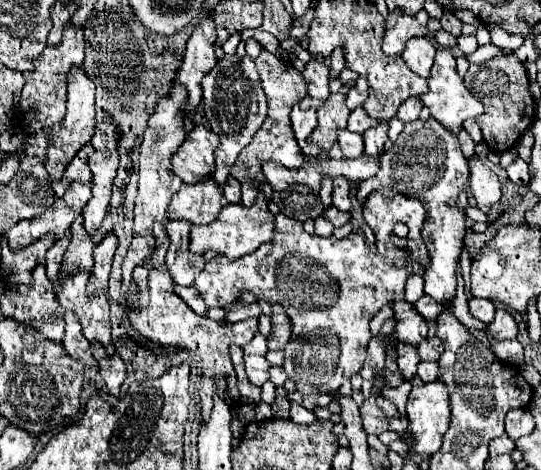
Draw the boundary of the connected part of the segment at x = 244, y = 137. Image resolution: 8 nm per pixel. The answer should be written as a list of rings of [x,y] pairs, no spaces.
[[[224,55],[222,59],[218,59],[216,67],[204,77],[202,91],[204,91],[202,101],[204,101],[208,125],[220,137],[220,145],[216,149],[214,179],[220,185],[224,185],[238,153],[252,141],[252,137],[256,135],[256,131],[266,119],[266,111],[268,111],[266,95],[260,85],[256,63],[248,55],[244,55],[242,59],[238,59],[236,55]]]

